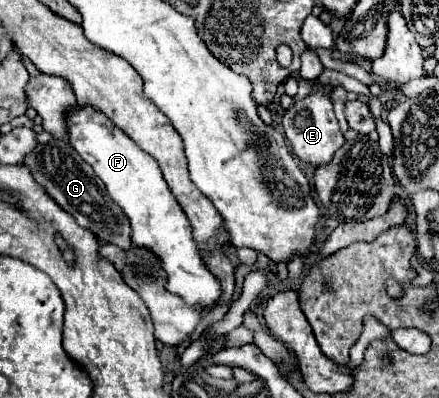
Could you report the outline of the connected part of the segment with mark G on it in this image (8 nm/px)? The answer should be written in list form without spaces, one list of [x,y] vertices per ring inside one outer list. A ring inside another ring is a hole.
[[[50,139],[46,145],[40,145],[38,147],[38,153],[36,153],[36,147],[34,147],[24,157],[22,163],[32,171],[34,181],[38,185],[42,185],[44,191],[66,213],[70,213],[80,227],[84,227],[90,233],[94,233],[100,243],[112,243],[112,245],[118,245],[120,249],[126,249],[126,251],[132,247],[132,241],[130,241],[130,221],[128,221],[128,217],[110,199],[104,183],[96,177],[96,173],[92,171],[92,167],[76,153],[76,149],[68,141]]]

